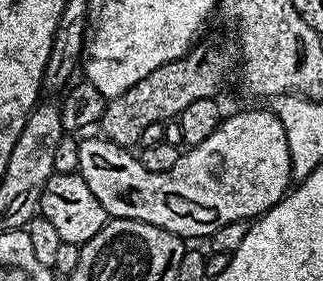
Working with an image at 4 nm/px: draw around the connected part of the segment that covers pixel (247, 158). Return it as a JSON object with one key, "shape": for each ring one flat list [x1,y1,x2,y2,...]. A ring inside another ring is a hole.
{"shape":[[267,108,267,110,243,110,233,116,228,115,224,117,223,122,204,143,192,146,183,153,180,153,177,163,173,164,172,168,169,168,166,172,149,172,149,168,142,166,138,157,136,157,128,147,119,146,106,136,98,137,99,138,82,139,82,141,79,142,79,168,77,172,85,180,85,184,89,184,89,192,93,192,93,196,97,196,101,208,105,208,111,218,132,218,133,220,148,222,149,224,153,224,154,227,164,228,167,232,173,232,174,235,184,240,201,238,203,236,209,238,229,223,247,222,259,217,260,214,263,214,269,208,275,206,276,203,284,197,293,182,288,136,285,132,284,125,281,124,280,118,269,108]]}

